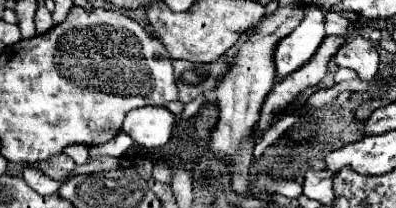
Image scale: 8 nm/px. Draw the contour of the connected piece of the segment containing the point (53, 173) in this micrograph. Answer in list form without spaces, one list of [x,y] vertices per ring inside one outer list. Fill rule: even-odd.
[[[57,154],[55,158],[49,158],[47,162],[39,162],[37,164],[37,168],[41,168],[53,180],[65,180],[65,178],[69,178],[73,174],[75,166],[77,164],[67,154]]]

